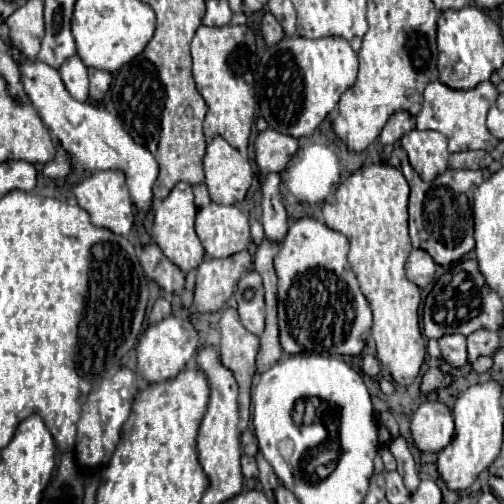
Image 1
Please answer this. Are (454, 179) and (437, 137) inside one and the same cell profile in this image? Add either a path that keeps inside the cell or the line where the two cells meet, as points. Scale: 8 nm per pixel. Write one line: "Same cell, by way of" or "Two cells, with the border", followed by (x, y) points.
Two cells, with the border (399, 144), (404, 148), (410, 165), (424, 181), (435, 180), (448, 167)

